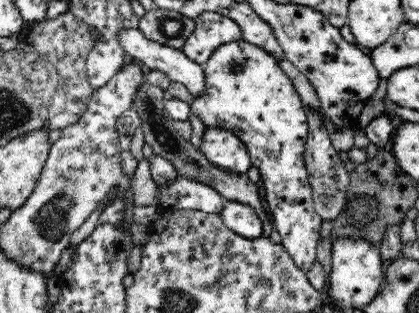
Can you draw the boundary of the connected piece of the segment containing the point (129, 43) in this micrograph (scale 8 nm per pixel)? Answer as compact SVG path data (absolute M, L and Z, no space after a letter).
M137 28L122 30L119 42L127 57L140 63L146 71L166 74L173 82L185 85L194 97L203 94L203 67L185 56L181 49L153 42Z

